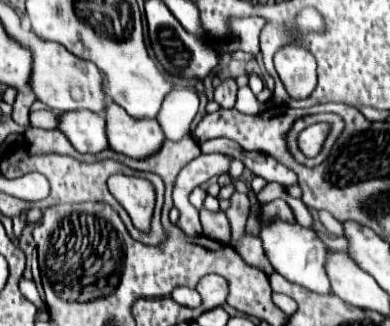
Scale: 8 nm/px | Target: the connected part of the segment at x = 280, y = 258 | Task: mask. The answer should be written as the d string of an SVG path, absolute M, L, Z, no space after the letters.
M272 220L272 224L268 224L266 228L260 228L258 238L262 240L266 258L270 260L270 264L278 274L312 292L320 292L320 294L330 292L330 282L324 270L326 246L320 242L320 238L312 228L304 228L300 224L282 224L282 220Z

